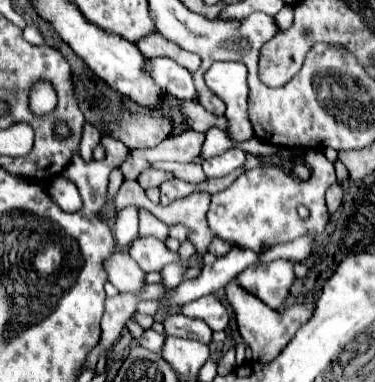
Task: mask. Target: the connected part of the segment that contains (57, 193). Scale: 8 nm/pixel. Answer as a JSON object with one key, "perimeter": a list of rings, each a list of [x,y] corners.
{"perimeter":[[[59,175],[47,186],[47,192],[53,200],[57,200],[57,204],[61,208],[65,208],[67,212],[77,212],[81,210],[81,196],[77,192],[77,186],[71,181]]]}

